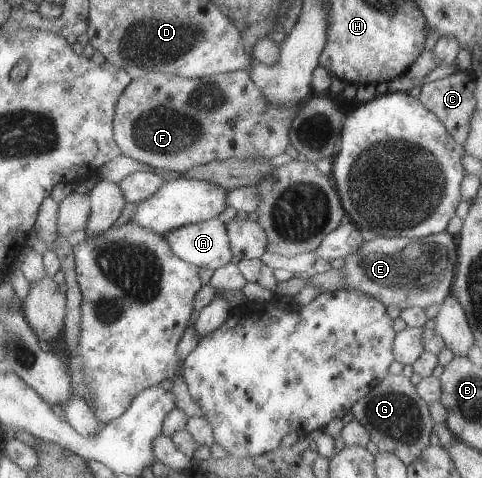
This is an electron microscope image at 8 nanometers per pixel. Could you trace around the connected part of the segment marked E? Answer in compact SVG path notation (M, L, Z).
M445 230L420 238L377 236L343 258L342 286L346 290L360 290L386 307L396 306L400 311L410 307L425 309L439 305L451 294L456 255L455 237Z

